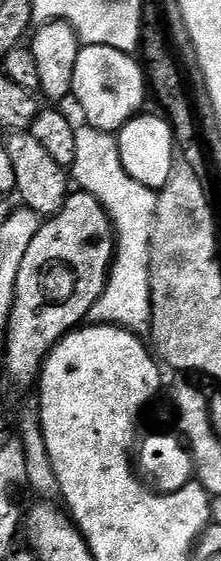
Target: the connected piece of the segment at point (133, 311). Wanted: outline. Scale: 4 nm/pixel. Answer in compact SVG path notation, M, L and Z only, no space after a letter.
M88 126L78 127L75 134L75 162L71 166L71 180L80 191L91 194L100 202L113 224L115 237L115 251L113 264L109 268L109 281L105 283L105 289L99 302L95 302L95 306L91 306L88 319L95 324L115 324L138 334L148 333L153 323L151 234L155 226L158 193L152 188L143 186L143 182L135 182L135 178L131 178L131 174L127 174L127 170L123 166L123 158L119 154L117 137L112 131L104 132Z

